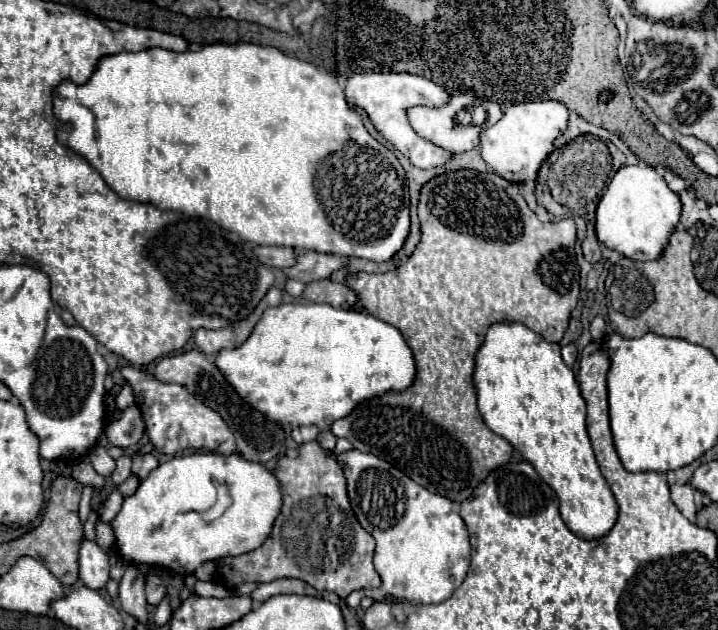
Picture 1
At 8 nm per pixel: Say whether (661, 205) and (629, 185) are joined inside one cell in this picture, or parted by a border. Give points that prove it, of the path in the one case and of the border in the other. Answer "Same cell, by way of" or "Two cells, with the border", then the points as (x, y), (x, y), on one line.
Same cell, by way of (648, 197)

